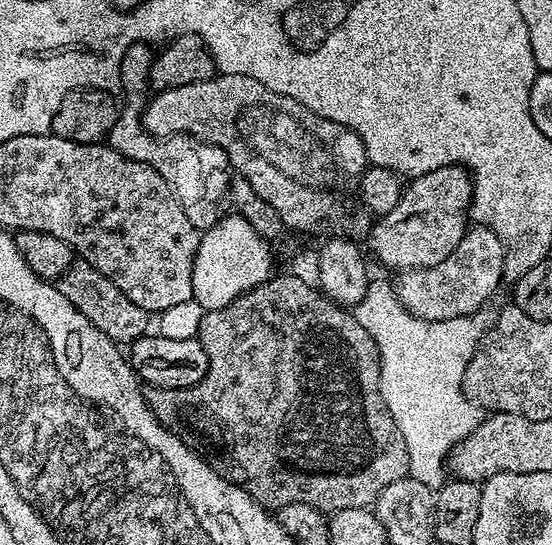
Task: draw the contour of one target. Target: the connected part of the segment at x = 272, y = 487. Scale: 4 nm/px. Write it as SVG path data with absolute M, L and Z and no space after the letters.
M273 275L248 293L243 293L238 299L226 303L226 307L209 309L203 316L198 339L208 356L205 377L194 383L194 387L185 389L163 389L144 385L144 398L150 411L165 427L179 433L185 441L195 446L209 463L223 473L227 481L233 481L235 485L245 489L259 505L269 511L286 507L286 503L310 503L310 507L323 509L325 514L331 515L342 508L367 509L375 506L376 500L390 483L409 476L406 439L402 439L402 431L398 431L380 394L378 347L370 331L366 331L366 327L362 327L362 323L358 323L347 308L333 304L331 298L325 296L317 286L302 283L302 279L291 275Z

